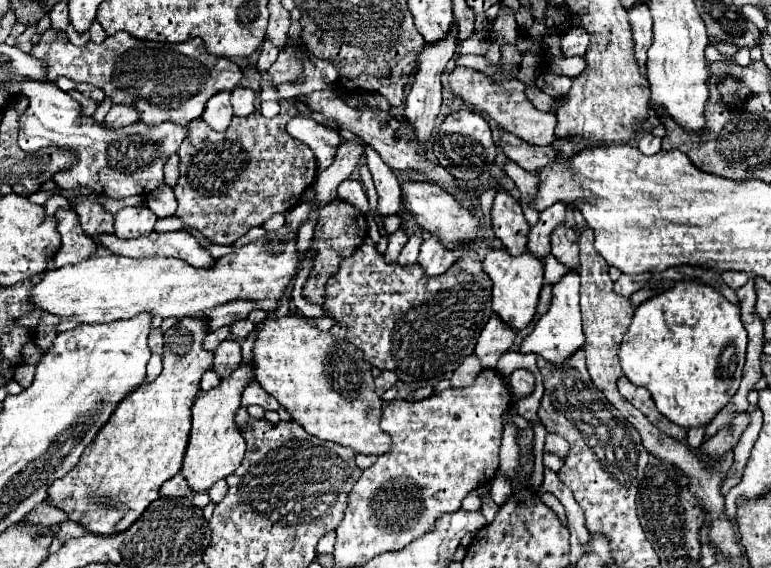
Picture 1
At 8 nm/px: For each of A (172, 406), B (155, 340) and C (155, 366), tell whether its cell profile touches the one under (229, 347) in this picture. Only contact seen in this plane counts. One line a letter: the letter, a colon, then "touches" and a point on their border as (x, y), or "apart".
A: touches (212, 360)
B: apart
C: apart

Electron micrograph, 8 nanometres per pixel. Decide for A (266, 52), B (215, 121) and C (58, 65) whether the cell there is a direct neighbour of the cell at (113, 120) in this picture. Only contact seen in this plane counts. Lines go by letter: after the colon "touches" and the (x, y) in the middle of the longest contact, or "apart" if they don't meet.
A: apart
B: apart
C: touches (129, 106)

